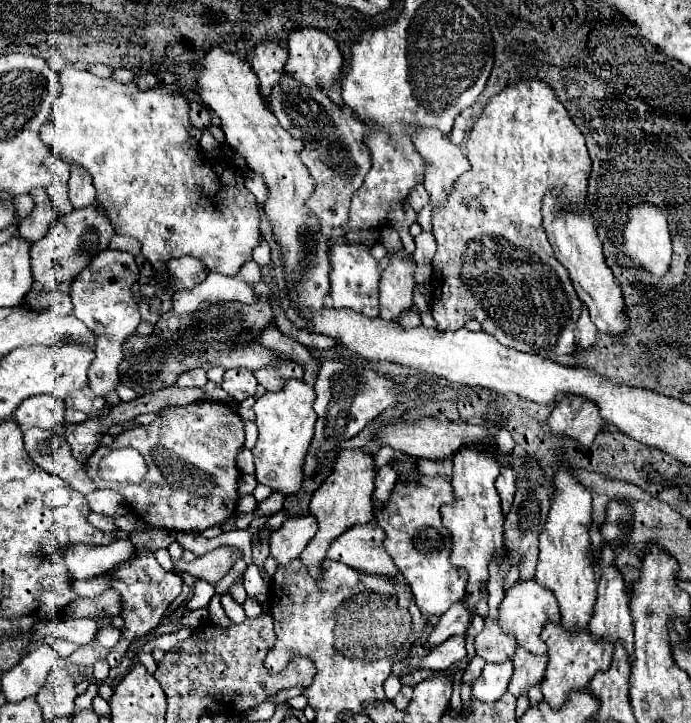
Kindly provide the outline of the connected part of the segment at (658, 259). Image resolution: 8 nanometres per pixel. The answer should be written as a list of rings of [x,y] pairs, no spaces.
[[[639,204],[631,210],[629,220],[623,230],[623,240],[621,240],[623,252],[641,268],[649,270],[653,276],[663,276],[669,268],[671,262],[671,236],[669,236],[669,224],[667,216],[653,204]]]

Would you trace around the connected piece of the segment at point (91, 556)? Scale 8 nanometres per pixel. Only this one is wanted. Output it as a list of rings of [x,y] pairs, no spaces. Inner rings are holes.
[[[115,540],[109,546],[69,546],[63,550],[67,568],[75,580],[91,580],[135,556],[131,540]]]

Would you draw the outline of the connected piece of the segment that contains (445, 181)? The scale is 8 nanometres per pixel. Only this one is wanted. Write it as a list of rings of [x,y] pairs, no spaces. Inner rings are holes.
[[[413,130],[411,138],[419,154],[429,162],[423,184],[429,192],[433,210],[437,210],[447,202],[455,180],[469,170],[469,160],[465,152],[453,146],[439,130]]]

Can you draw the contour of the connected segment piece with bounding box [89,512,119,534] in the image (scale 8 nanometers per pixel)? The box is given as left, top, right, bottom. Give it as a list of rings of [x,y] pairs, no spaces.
[[[91,512],[89,514],[89,520],[93,522],[93,524],[97,524],[97,528],[99,530],[103,530],[103,532],[117,532],[119,528],[115,526],[115,520],[113,518],[109,518],[109,516],[103,516],[103,514],[95,514],[95,512]]]

